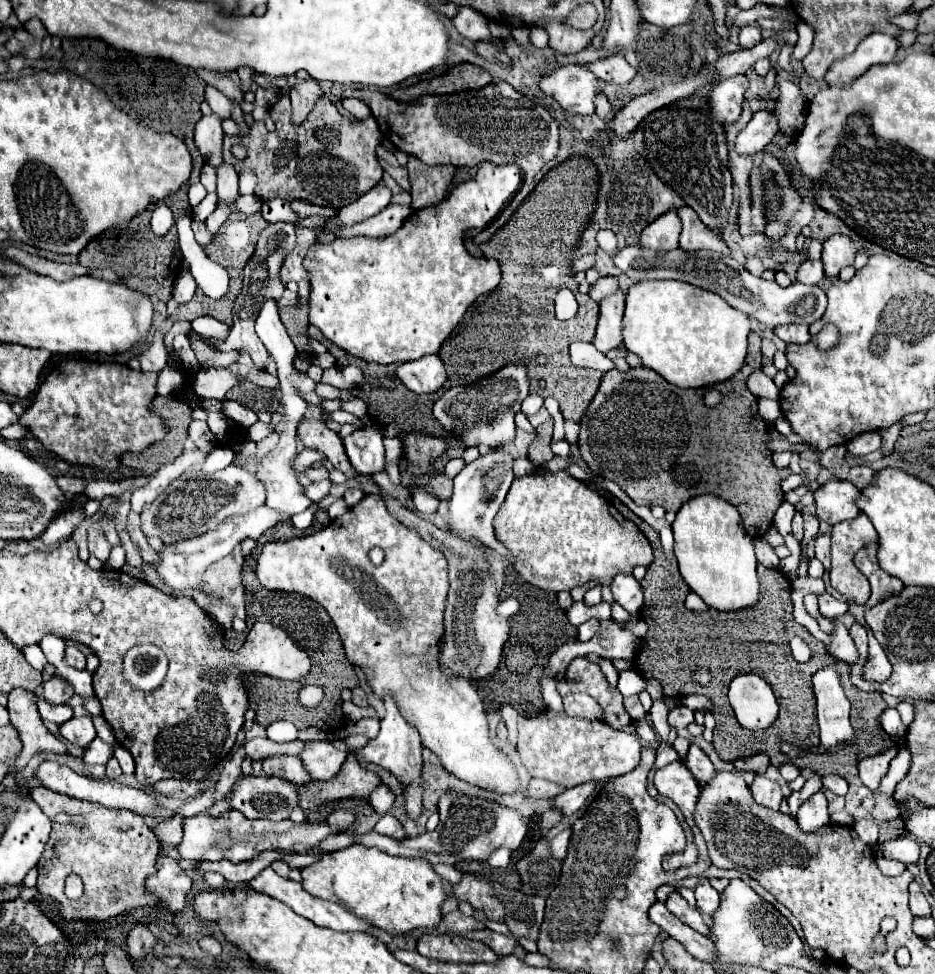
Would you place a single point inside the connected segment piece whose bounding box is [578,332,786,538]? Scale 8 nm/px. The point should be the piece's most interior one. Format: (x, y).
(661, 444)

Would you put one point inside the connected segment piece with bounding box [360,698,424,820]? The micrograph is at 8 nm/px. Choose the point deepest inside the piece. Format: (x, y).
(397, 748)

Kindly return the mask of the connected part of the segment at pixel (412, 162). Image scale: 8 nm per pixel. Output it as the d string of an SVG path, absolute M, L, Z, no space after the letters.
M416 156L408 158L408 174L412 184L412 206L414 210L434 206L442 202L446 190L456 172L454 166L428 166Z

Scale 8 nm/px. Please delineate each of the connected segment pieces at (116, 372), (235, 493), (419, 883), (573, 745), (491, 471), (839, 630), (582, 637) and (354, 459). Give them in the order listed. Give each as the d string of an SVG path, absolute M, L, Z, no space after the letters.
M64 360L40 384L30 408L18 418L44 446L70 464L114 472L120 456L160 442L168 426L150 412L156 396L156 372L132 370L118 362Z
M232 464L212 476L186 472L172 480L166 492L162 492L162 496L158 496L154 504L142 510L142 532L144 536L160 538L164 544L174 544L176 540L190 540L194 536L214 530L218 524L222 524L222 520L230 516L250 512L250 508L262 506L264 500L264 484L256 478L254 472L246 468Z
M362 844L324 854L318 862L300 870L302 888L328 902L342 904L368 924L388 934L406 934L416 928L434 928L440 922L440 906L446 898L442 878L424 858L398 858Z
M540 712L532 718L520 716L518 720L518 754L532 778L544 778L550 782L556 782L564 788L574 788L584 782L602 782L608 778L616 778L622 774L632 772L640 762L640 740L634 734L614 730L608 724L600 720L586 720L586 718L572 718L566 716L566 712L554 714L554 712Z
M490 448L486 454L480 454L474 462L466 464L458 472L458 476L454 478L454 494L448 504L450 516L452 516L452 526L458 534L462 534L464 538L476 538L490 548L492 548L492 544L496 544L492 520L494 520L496 512L500 510L500 506L510 490L510 484L514 480L512 464L514 464L514 456L508 452L508 448Z
M832 620L834 630L830 634L830 652L836 660L844 660L846 664L854 664L858 658L856 646L848 634L848 628L840 620Z
M596 618L580 624L580 626L578 626L578 632L580 632L580 634L578 634L578 640L580 640L580 642L588 642L588 640L598 632L598 628L600 628L600 622L598 622Z
M366 426L364 430L356 430L343 439L343 444L356 472L372 476L384 470L384 446L380 428Z

